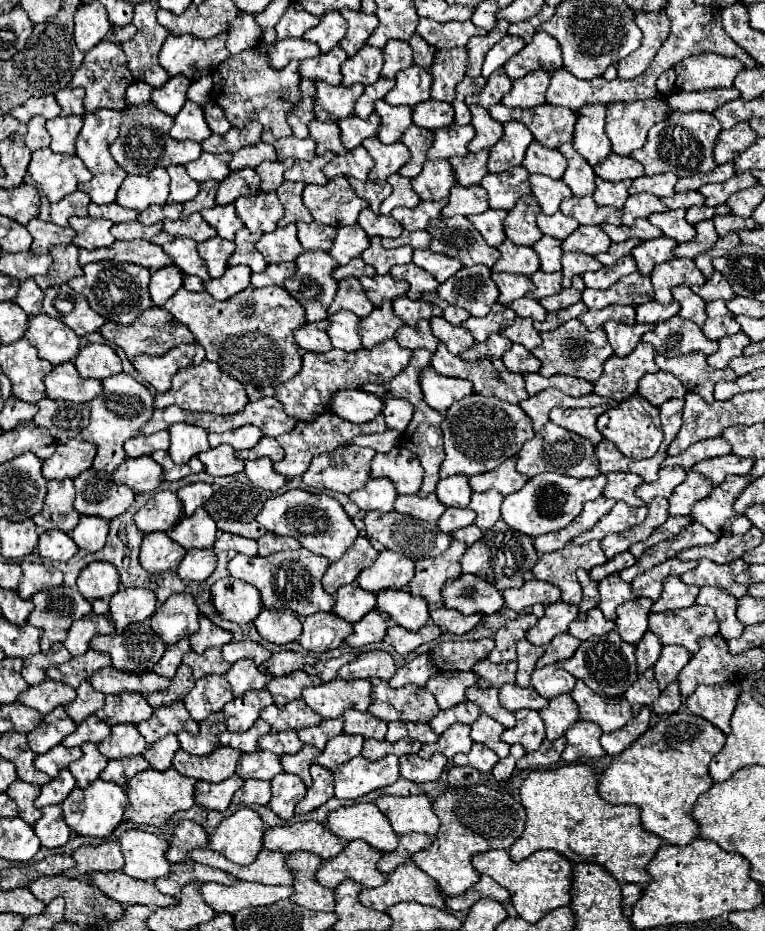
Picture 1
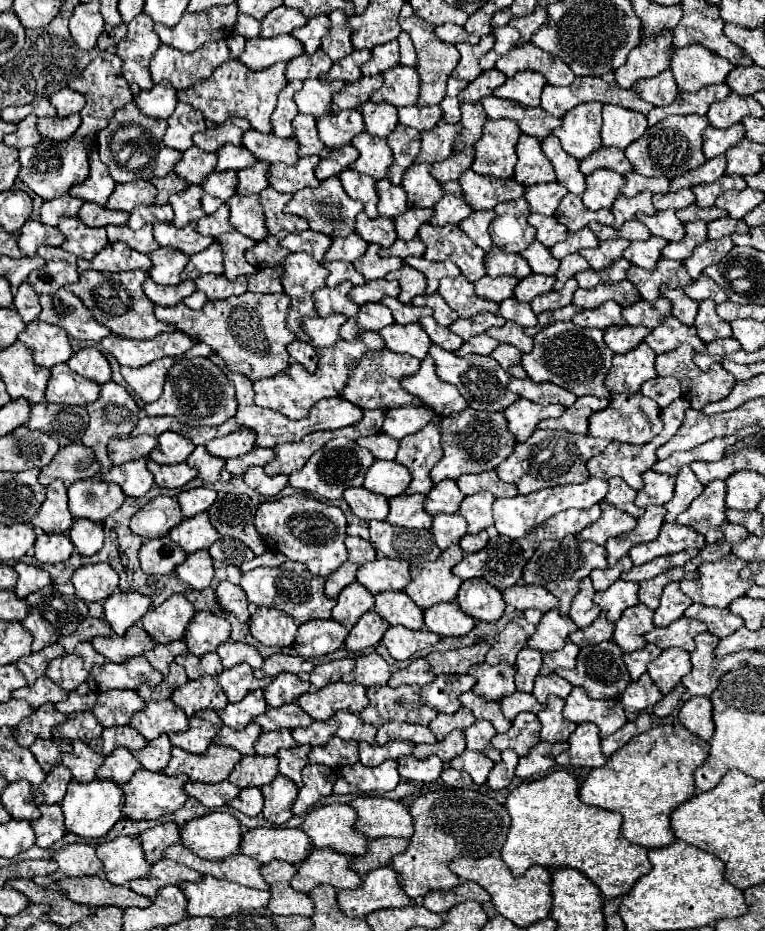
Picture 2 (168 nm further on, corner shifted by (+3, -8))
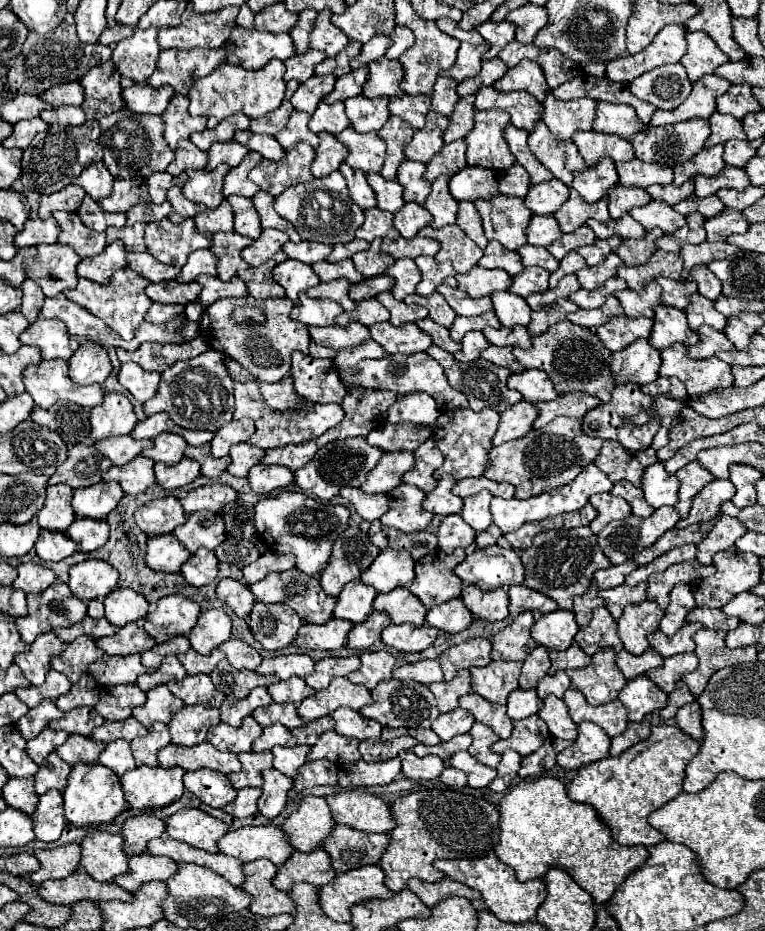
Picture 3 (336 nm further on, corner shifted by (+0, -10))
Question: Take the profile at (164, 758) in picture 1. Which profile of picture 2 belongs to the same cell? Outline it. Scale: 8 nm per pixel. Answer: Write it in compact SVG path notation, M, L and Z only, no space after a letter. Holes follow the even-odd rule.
M163 734L155 740L151 740L145 748L141 748L139 752L133 752L133 756L137 758L137 762L145 768L145 770L151 770L151 772L161 772L167 762L169 762L169 756L171 756L171 742L169 742L169 736Z

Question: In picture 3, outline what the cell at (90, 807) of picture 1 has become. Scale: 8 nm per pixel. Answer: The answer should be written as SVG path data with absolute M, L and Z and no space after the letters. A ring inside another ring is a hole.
M74 766L68 778L68 786L62 792L66 820L76 828L90 828L94 824L112 824L114 818L126 810L120 778L106 766Z

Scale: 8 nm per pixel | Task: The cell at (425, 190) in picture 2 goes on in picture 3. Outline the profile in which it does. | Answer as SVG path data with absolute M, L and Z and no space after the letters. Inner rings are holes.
M404 160L398 168L398 182L404 186L404 200L424 204L430 194L430 182L422 178L426 166L414 160Z

